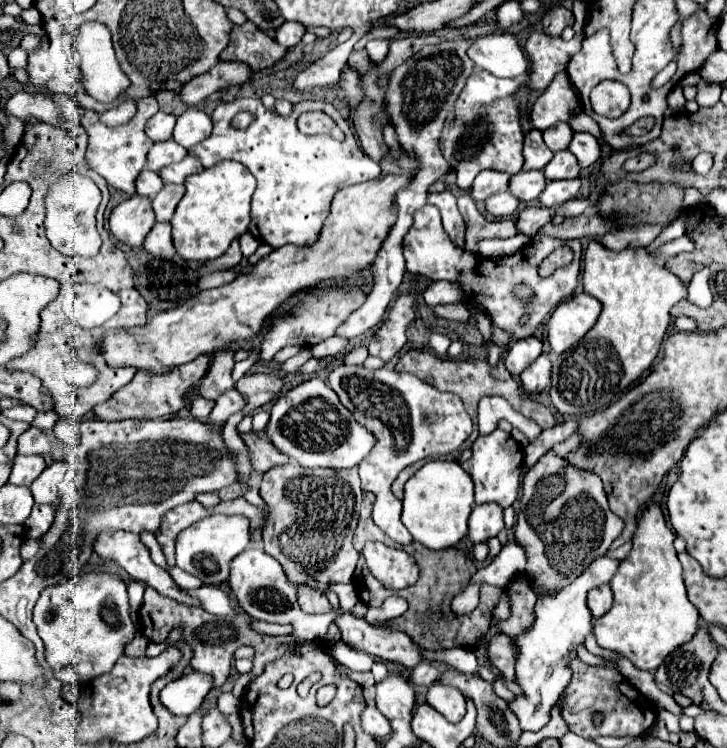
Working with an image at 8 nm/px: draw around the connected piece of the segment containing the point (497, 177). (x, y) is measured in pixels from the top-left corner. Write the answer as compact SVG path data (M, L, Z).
M485 170L477 176L473 184L473 200L485 200L497 192L505 192L509 188L509 174L497 172L497 170Z

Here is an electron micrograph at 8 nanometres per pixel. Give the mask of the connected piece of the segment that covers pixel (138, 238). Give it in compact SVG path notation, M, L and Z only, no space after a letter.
M137 194L117 204L109 216L109 228L113 230L113 236L131 248L143 246L155 222L157 220L151 210L151 200Z

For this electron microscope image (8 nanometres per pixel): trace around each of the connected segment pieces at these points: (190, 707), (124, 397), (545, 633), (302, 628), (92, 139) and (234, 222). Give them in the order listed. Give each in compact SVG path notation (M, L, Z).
M189 672L161 690L161 704L173 714L193 714L211 692L213 682L201 672Z
M199 356L197 360L183 364L181 368L169 368L169 372L165 374L149 374L143 370L137 370L135 378L125 384L123 388L119 388L117 394L113 394L109 400L97 404L93 408L93 412L101 418L101 420L127 420L127 418L161 418L161 416L171 416L177 414L183 404L185 398L191 396L191 390L199 386L201 378L205 376L205 370L209 368L209 356Z
M611 556L597 558L569 588L563 588L555 596L545 596L541 590L537 592L535 614L537 620L533 628L521 636L515 636L515 644L519 646L519 662L517 662L517 684L523 688L525 696L517 696L509 702L511 710L517 714L523 730L539 730L549 722L549 710L559 700L563 688L567 688L571 680L569 660L577 656L577 644L585 642L585 636L591 632L591 612L585 604L589 590L609 584L615 576L621 560Z
M251 546L239 556L231 560L231 574L227 580L231 594L237 598L239 606L255 620L265 622L277 622L277 624L291 624L293 634L303 640L323 640L327 634L327 628L337 616L345 614L345 610L339 612L325 612L325 614L305 614L297 604L297 592L295 586L287 580L281 564L273 560L273 556L265 554L261 546Z
M153 96L143 98L137 102L137 114L121 126L109 128L105 126L89 108L79 108L79 122L85 128L87 136L89 136L89 148L87 148L87 164L93 172L97 172L99 176L103 176L107 180L109 186L125 192L125 194L135 194L135 180L141 174L141 170L147 164L147 152L153 146L153 140L147 138L145 134L145 122L159 110L157 100Z
M219 162L185 180L185 196L181 198L173 224L173 244L183 260L207 262L225 254L229 244L247 232L251 222L251 196L255 192L253 174L239 162Z

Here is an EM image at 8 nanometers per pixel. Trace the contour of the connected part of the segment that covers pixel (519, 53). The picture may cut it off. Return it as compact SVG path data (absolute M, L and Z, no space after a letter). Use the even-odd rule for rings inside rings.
M509 32L479 38L469 48L469 58L497 78L517 78L529 70L529 60L519 40Z

